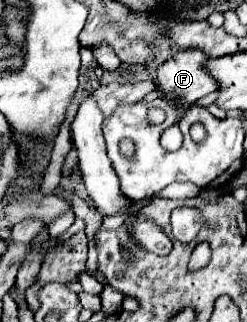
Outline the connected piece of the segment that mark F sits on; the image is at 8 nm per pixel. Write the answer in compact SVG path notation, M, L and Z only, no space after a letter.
M197 49L177 51L171 59L163 61L153 73L161 95L173 103L191 105L213 93L217 89L217 81L205 73L205 61L207 57Z

